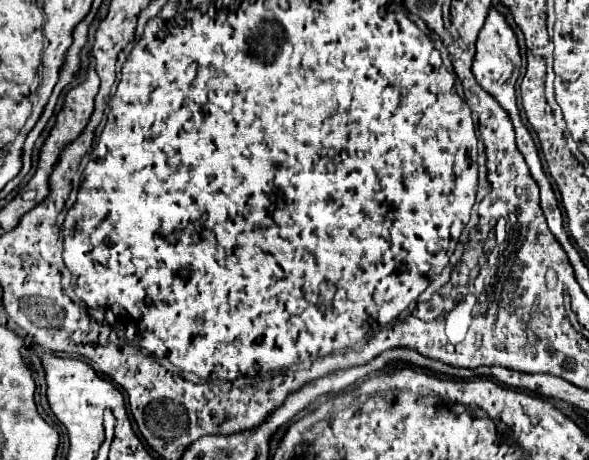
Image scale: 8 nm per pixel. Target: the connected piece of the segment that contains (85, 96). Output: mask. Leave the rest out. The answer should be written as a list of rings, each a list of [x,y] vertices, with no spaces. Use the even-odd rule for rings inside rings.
[[[91,58],[91,68],[89,68],[89,72],[87,72],[87,80],[85,80],[83,84],[79,84],[79,86],[75,86],[75,88],[69,90],[69,94],[67,94],[67,98],[65,98],[65,104],[63,104],[63,110],[57,114],[57,122],[55,122],[49,138],[45,140],[45,144],[43,144],[43,148],[41,148],[39,166],[37,166],[35,176],[31,178],[31,190],[37,192],[37,198],[33,200],[31,206],[35,206],[35,204],[39,204],[41,200],[45,200],[45,196],[49,194],[49,176],[51,176],[55,164],[59,162],[61,152],[65,150],[67,144],[71,144],[71,142],[85,130],[85,126],[87,126],[87,122],[89,122],[89,118],[91,118],[91,112],[93,112],[93,100],[95,100],[97,88],[99,88],[99,76],[97,76],[97,72],[95,72],[95,64],[93,64],[93,58]]]

